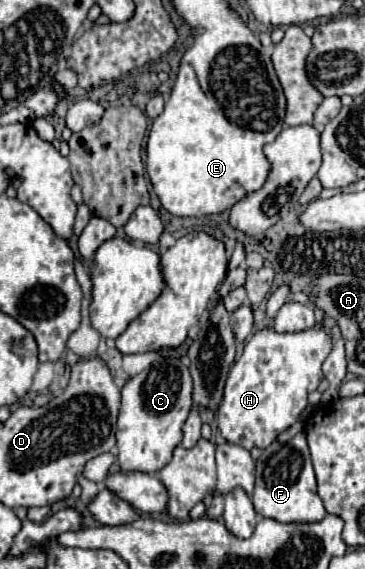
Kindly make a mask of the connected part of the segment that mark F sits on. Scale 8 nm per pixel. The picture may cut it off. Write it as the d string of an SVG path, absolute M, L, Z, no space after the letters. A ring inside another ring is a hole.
M304 430L284 444L274 442L262 450L262 456L256 460L256 488L252 500L258 514L278 522L318 522L324 518L326 510L316 492L316 476Z

